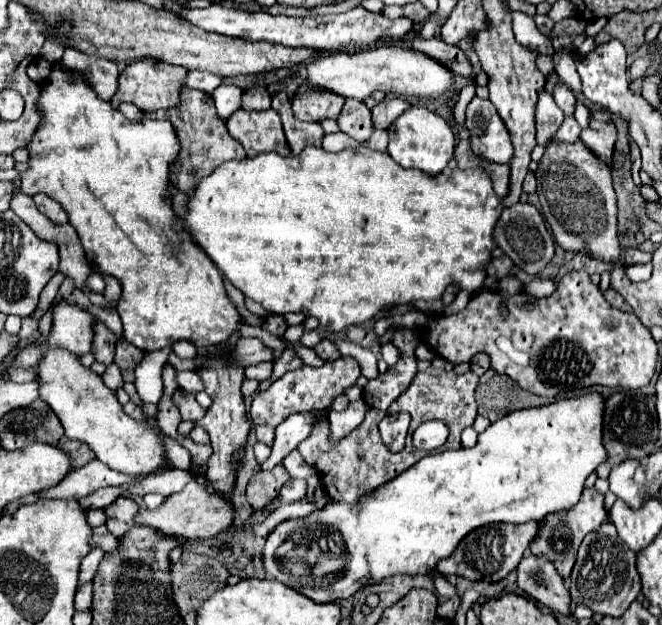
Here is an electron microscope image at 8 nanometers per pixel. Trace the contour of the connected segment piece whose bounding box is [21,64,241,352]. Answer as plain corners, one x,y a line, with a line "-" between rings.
53,64
53,72
49,76
49,82
39,98
39,110
45,114
45,120
39,124
33,140
29,142
29,152
31,152
31,160
29,160
29,170
21,176
23,180
23,186
21,190
29,196
37,194
37,192
43,192
47,196
51,196
53,200
57,200
63,210
69,214
69,224
77,230
81,242
83,242
83,248
85,248
85,254
87,258
91,258
93,262
97,262
97,266
119,278
121,280
121,286
123,286
123,294
121,294
121,300
117,304
117,312
121,316
121,322
123,322
123,330
125,330
125,338
135,344
137,348
141,350
147,350
147,352
153,352
153,350
161,350
163,346
171,346
173,342
177,340
189,340
193,342
195,346
217,346
221,342
225,342
233,330
237,330
237,324
239,324
239,314
233,306
233,302
227,298
225,294
225,288
223,288
223,280
221,280
221,274
217,270
217,266
213,264
213,260
193,242
193,238
189,236
189,232
181,226
181,220
177,218
177,214
173,212
173,204
171,204
171,190
169,190
169,166
177,160
177,150
181,148
181,144
177,142
177,132
173,130
173,124
169,120
152,120
144,119
140,122
131,122
127,120
121,112
113,110
109,106
109,102
103,102
95,96
95,92
83,82
83,80
77,80
77,82
71,82
69,76
65,74
63,66
61,64

